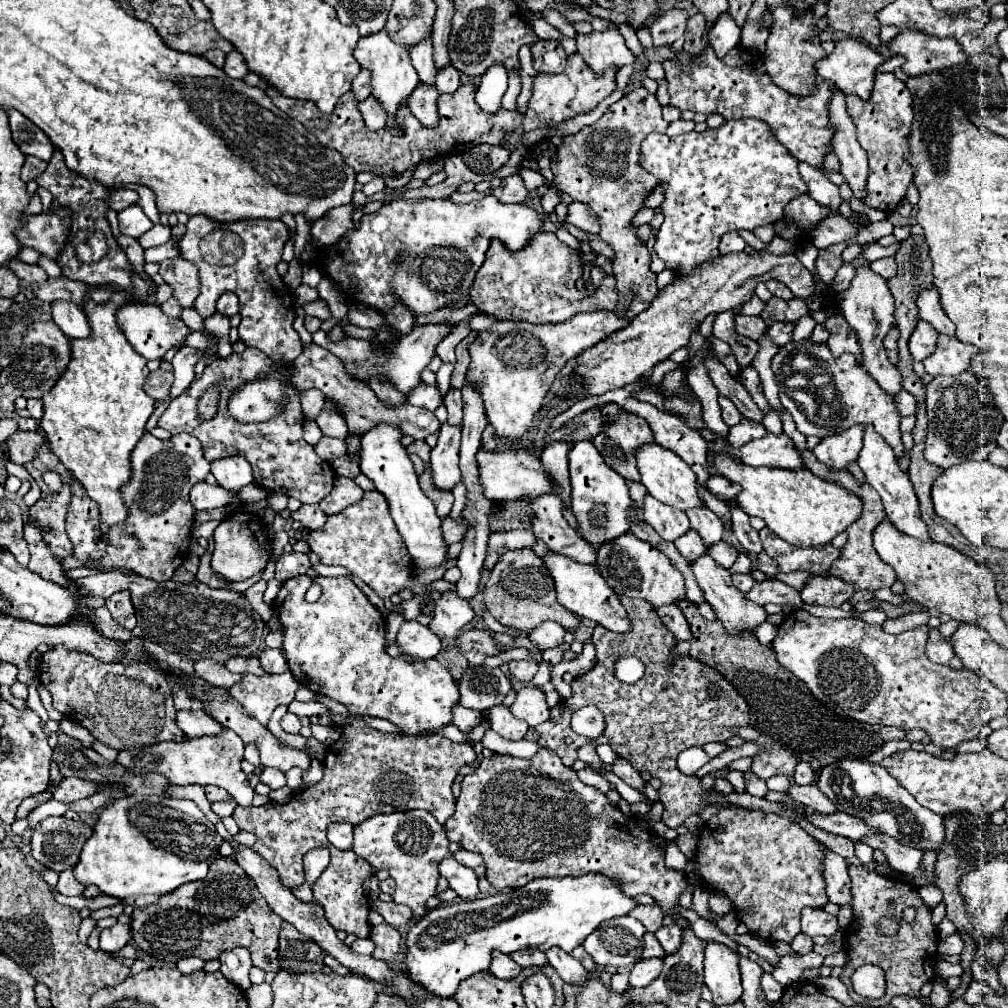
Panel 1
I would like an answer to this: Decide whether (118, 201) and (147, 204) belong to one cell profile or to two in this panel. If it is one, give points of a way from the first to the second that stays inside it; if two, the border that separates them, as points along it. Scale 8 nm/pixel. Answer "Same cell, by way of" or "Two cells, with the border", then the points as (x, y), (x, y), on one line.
Two cells, with the border (113, 190), (135, 190), (135, 192), (138, 192), (140, 199), (137, 205)

